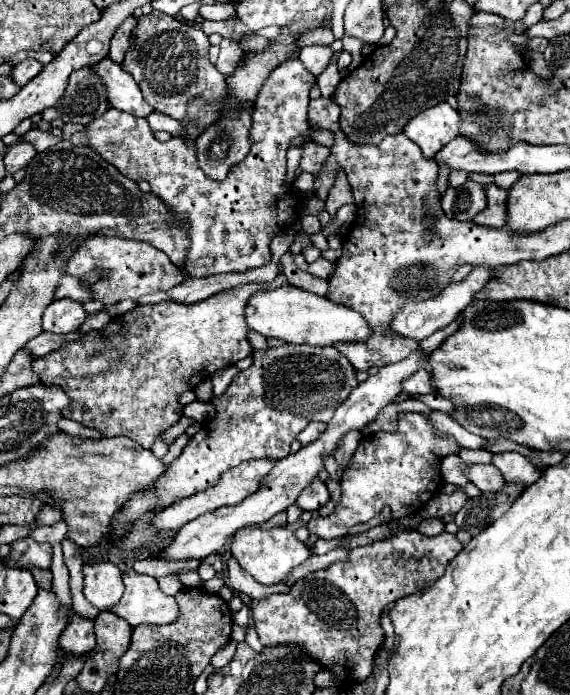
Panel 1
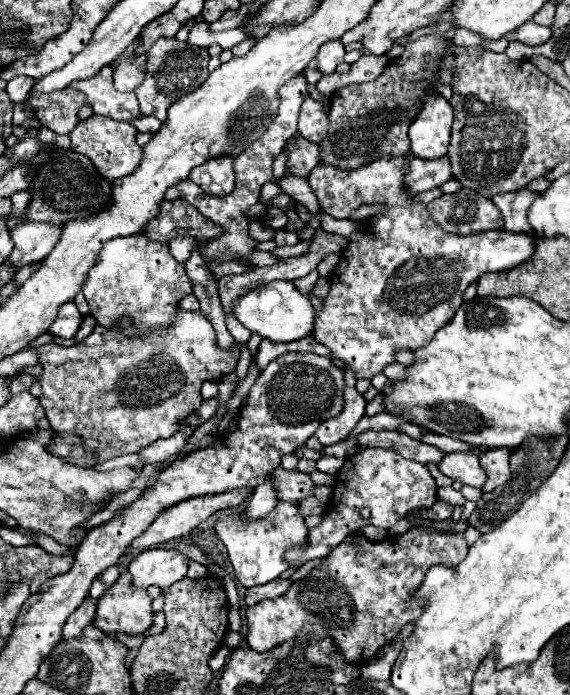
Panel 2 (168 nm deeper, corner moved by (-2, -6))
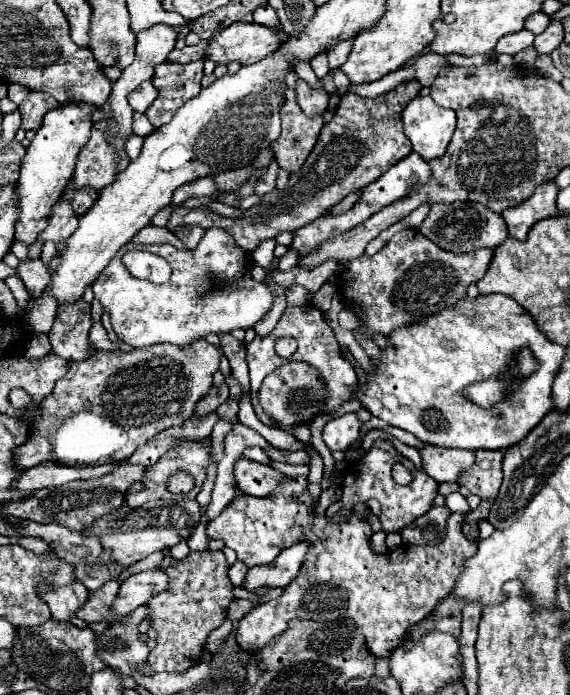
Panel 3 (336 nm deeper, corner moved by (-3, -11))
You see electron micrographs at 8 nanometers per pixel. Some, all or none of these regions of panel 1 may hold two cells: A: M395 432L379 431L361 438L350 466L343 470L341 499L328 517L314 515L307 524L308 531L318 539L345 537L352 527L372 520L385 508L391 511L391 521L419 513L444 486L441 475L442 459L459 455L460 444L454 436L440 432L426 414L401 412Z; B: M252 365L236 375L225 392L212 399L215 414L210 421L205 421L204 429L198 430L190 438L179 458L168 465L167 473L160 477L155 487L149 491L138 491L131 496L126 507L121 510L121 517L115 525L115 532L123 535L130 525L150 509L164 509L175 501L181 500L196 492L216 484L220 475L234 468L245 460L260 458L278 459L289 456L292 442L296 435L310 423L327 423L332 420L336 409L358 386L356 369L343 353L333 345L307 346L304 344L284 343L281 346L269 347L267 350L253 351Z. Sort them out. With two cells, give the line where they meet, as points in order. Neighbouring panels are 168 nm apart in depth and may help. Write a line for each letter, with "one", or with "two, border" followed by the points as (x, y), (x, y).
A: one
B: one

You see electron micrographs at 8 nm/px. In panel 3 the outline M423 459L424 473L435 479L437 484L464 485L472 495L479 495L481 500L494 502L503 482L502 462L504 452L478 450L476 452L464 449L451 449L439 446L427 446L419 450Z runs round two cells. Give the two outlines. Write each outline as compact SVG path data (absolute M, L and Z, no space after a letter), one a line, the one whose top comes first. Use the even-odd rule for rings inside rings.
M427 446L419 450L423 459L424 473L435 479L437 484L456 484L471 466L475 464L474 451Z
M478 450L475 456L475 464L460 477L459 485L464 485L472 495L479 495L481 500L494 502L503 482L504 452Z

